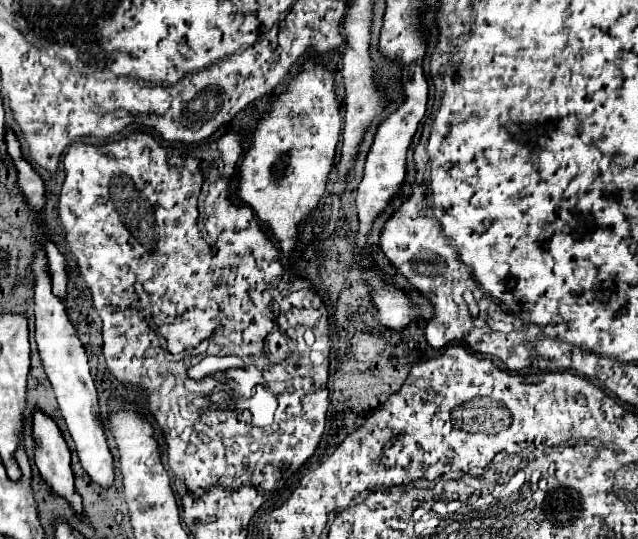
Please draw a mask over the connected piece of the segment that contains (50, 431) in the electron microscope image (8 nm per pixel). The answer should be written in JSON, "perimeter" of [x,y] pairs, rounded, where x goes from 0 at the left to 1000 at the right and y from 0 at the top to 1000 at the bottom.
{"perimeter":[[[52,763],[52,814],[55,814],[55,863],[64,874],[67,892],[96,922],[102,922],[118,952],[127,952],[127,922],[114,904],[111,840],[89,792],[89,785],[64,766]]]}

